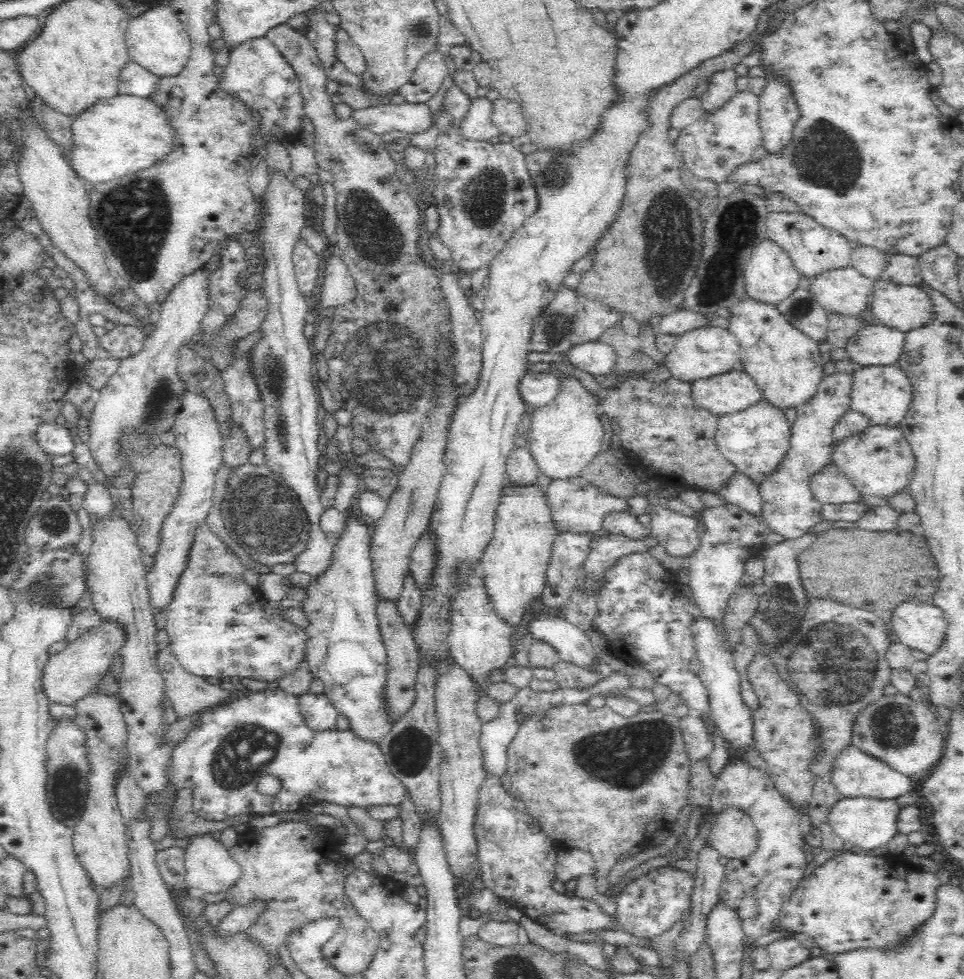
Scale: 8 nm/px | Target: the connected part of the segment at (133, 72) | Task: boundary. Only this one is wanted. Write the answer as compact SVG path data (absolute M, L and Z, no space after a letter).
M128 62L120 70L117 90L120 94L150 98L156 90L159 77L135 62Z

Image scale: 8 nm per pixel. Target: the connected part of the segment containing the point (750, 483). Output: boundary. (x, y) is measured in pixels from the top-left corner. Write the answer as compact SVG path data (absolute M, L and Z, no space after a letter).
M735 470L726 479L726 484L716 488L716 495L726 503L736 504L753 514L761 513L759 482L755 482L748 473Z

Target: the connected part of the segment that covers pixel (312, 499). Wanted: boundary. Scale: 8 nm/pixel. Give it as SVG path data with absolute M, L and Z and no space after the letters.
M268 165L266 178L268 184L263 193L266 213L257 248L260 256L264 257L264 270L260 276L264 278L262 291L267 300L267 309L258 327L260 338L247 352L245 361L248 376L255 384L263 404L264 464L297 494L313 525L307 550L295 559L294 566L296 571L314 576L328 568L333 543L326 540L319 526L324 506L320 502L322 490L318 487L316 475L324 461L324 454L318 448L320 436L324 433L318 420L321 401L316 385L315 352L311 338L304 335L306 314L311 307L300 293L293 265L293 252L301 240L300 232L309 223L304 216L309 193L296 186L294 179L282 167Z

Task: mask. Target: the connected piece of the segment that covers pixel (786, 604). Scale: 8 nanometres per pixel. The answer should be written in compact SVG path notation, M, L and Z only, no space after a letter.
M804 533L796 538L787 538L772 546L764 545L757 555L764 562L764 576L762 578L765 593L759 598L758 610L753 616L751 624L766 638L766 645L789 636L798 626L804 614L805 598L807 596L799 579L798 562L796 558L800 550L808 548L816 534Z

